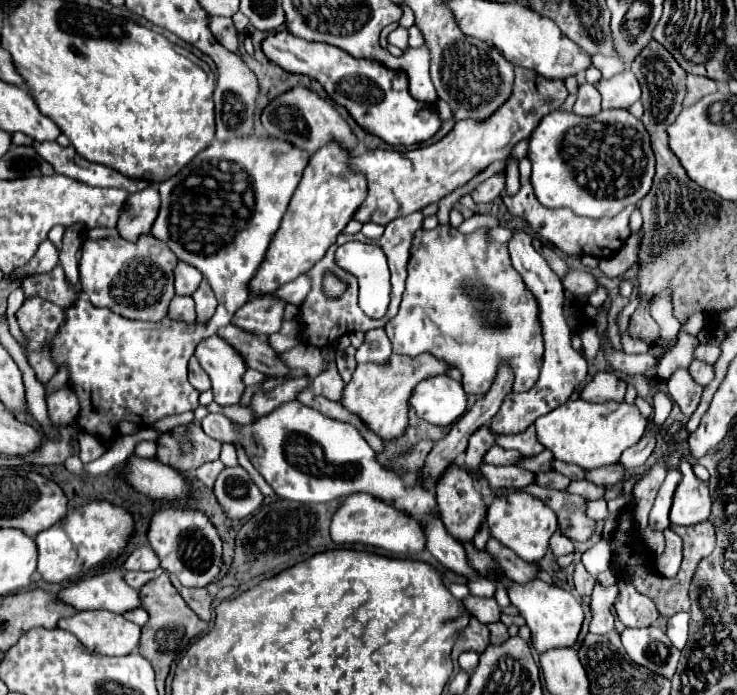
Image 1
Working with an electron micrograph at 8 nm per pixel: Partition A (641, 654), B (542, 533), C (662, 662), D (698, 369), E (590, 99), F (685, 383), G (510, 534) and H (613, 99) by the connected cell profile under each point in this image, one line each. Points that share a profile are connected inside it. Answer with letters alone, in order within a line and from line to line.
A C
B G
D
E
F
H

